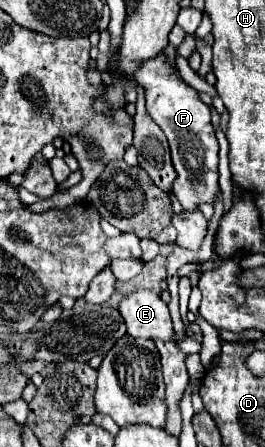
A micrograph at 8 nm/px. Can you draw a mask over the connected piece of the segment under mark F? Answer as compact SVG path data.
M163 52L151 60L143 60L143 64L133 72L133 80L145 90L147 112L169 140L173 166L177 170L177 180L173 184L177 200L181 200L183 208L197 208L201 202L213 204L219 178L219 142L211 126L209 108L199 100L197 90L183 82L179 70L167 62Z

